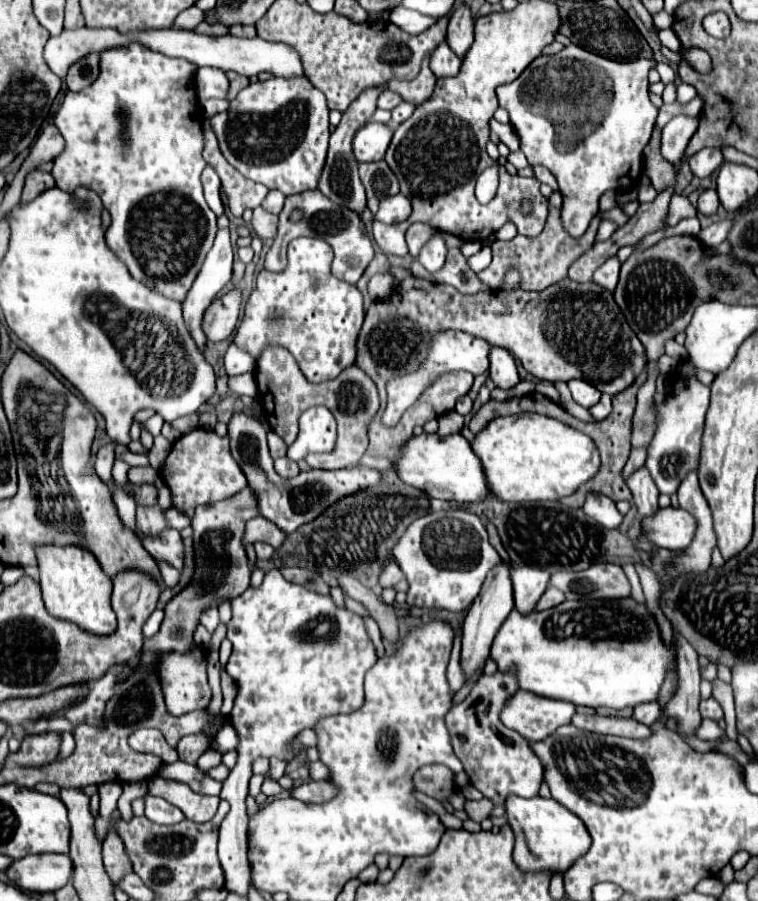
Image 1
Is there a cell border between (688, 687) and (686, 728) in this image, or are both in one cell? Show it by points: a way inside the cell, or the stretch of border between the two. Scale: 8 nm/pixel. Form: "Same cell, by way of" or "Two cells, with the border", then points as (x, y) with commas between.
Same cell, by way of (682, 705)

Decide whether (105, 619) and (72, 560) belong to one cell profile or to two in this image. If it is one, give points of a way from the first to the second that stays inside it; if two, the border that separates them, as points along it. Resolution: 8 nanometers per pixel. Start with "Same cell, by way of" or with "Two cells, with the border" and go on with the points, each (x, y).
Same cell, by way of (100, 603)

